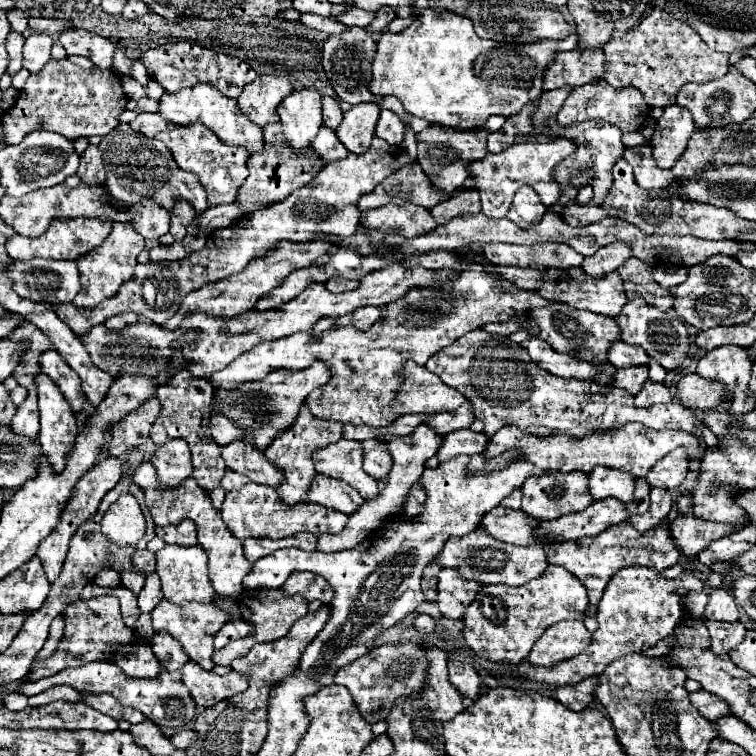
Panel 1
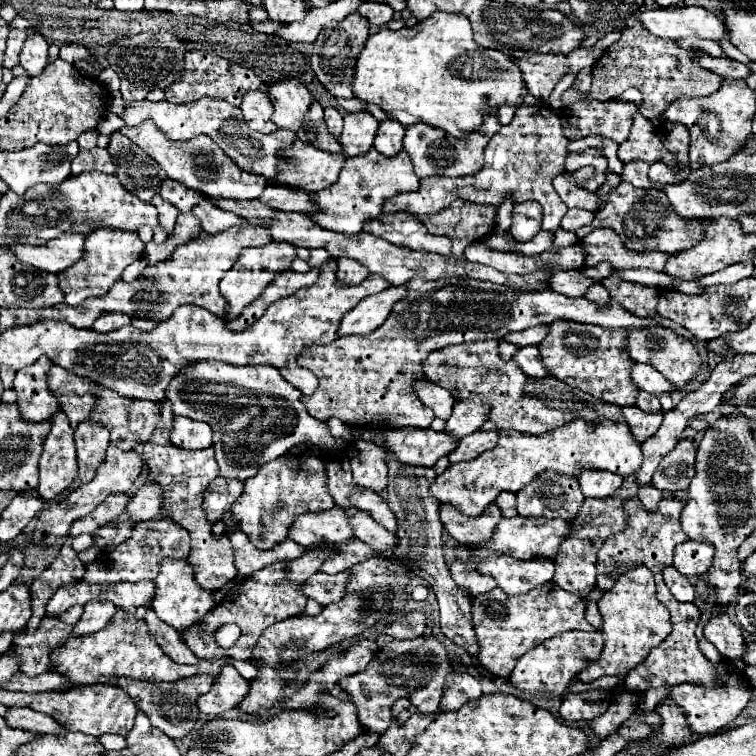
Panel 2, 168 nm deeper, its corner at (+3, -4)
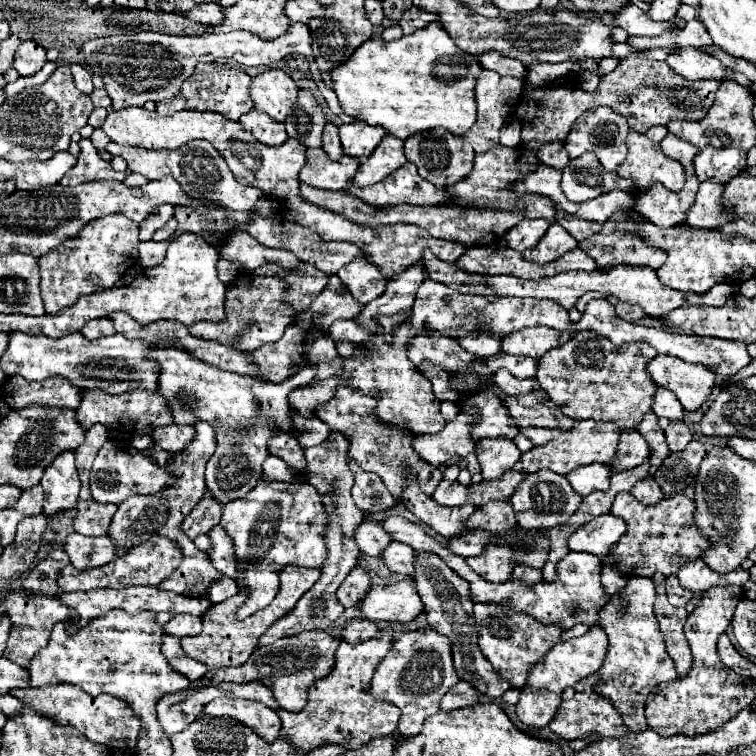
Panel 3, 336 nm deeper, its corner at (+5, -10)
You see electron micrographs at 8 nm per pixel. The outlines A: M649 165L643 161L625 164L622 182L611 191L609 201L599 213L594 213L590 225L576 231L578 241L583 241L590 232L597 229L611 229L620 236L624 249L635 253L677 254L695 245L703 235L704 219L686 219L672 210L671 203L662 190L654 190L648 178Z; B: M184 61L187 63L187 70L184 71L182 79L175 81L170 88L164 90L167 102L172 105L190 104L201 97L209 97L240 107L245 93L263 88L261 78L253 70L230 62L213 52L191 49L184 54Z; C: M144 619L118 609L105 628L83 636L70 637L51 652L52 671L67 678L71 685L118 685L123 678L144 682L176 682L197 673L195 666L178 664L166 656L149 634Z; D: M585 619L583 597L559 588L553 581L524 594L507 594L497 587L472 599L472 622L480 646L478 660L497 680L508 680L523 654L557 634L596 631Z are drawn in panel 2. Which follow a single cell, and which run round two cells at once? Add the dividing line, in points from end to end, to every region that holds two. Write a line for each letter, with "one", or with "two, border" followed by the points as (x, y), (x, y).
A: two, border (622, 181), (628, 181), (637, 187), (651, 188)
B: one
C: one
D: one

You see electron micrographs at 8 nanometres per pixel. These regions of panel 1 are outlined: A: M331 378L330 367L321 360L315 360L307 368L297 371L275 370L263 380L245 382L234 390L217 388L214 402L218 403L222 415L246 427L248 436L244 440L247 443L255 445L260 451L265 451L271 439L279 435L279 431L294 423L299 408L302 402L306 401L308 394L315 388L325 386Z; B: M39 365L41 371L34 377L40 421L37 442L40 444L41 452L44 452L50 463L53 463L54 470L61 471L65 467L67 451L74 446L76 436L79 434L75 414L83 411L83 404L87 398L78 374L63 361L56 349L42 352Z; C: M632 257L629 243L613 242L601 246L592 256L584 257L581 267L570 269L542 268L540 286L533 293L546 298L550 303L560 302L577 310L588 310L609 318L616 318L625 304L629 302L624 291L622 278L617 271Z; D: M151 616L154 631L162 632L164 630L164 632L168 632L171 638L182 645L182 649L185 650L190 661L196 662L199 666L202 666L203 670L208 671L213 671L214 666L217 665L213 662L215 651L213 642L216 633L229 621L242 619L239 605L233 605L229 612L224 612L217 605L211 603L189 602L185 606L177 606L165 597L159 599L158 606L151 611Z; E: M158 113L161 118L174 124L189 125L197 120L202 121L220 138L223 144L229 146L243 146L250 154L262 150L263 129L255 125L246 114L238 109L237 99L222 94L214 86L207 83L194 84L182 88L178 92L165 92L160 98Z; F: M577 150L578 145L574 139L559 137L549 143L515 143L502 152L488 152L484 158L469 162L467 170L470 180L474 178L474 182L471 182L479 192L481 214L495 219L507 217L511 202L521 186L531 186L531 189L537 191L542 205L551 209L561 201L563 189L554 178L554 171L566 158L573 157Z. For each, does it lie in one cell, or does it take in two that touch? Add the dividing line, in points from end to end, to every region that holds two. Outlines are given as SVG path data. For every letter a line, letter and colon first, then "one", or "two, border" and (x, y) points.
A: one
B: two, border (41, 370), (57, 385), (75, 413)
C: two, border (581, 266), (586, 272), (597, 278), (610, 271), (616, 271)
D: one
E: one
F: one

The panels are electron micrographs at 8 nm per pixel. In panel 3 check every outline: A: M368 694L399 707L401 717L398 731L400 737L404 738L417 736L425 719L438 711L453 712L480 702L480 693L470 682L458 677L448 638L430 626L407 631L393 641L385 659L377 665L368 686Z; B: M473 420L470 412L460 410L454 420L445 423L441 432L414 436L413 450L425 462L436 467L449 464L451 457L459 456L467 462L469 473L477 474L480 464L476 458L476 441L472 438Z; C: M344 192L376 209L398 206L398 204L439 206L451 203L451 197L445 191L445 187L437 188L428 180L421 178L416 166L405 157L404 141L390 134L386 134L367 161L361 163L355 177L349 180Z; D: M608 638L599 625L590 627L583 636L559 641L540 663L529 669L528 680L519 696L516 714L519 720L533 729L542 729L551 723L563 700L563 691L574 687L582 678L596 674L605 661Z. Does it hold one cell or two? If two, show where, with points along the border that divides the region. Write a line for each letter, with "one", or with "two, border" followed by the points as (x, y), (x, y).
A: two, border (460, 681), (440, 699), (439, 710)
B: one
C: two, border (407, 162), (397, 167), (388, 176), (374, 183), (358, 186), (352, 179)
D: one

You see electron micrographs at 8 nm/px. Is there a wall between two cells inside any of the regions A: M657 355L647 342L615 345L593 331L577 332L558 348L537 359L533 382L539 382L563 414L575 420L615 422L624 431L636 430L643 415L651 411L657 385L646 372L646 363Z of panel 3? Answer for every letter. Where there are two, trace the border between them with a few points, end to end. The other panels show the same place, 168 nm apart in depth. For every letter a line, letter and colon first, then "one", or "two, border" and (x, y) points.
A: one

